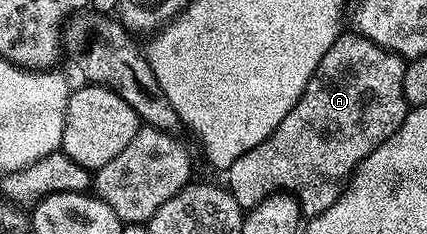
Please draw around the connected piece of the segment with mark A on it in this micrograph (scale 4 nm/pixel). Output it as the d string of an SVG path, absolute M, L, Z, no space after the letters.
M355 31L341 32L339 39L322 55L322 63L310 75L298 103L290 107L290 115L278 123L278 127L258 147L250 147L246 155L238 155L234 163L226 171L226 188L228 193L237 200L244 211L253 209L262 199L271 193L283 191L291 193L300 203L301 214L305 218L316 217L326 207L330 207L344 192L345 179L352 176L352 170L374 151L406 119L410 108L403 95L403 73L405 58L391 53L378 43L366 39Z

